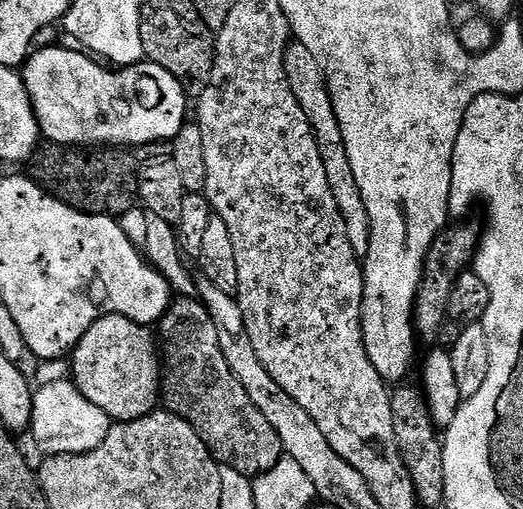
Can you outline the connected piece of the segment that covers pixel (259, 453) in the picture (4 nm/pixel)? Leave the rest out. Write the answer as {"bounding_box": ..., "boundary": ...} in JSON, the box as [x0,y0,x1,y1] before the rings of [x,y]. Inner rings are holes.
{"bounding_box":[158,296,286,479],"boundary":[[[177,296],[158,323],[158,348],[162,354],[163,404],[168,404],[165,405],[167,412],[178,414],[182,419],[186,419],[186,423],[190,423],[190,427],[194,427],[194,431],[198,431],[198,435],[221,466],[234,468],[242,476],[255,479],[260,474],[270,471],[286,456],[284,444],[278,437],[278,431],[270,427],[266,415],[262,415],[262,411],[258,411],[258,407],[250,403],[250,395],[246,395],[246,387],[238,383],[238,375],[230,371],[230,363],[226,363],[226,355],[222,355],[222,347],[218,343],[216,324],[212,322],[212,316],[208,314],[204,302],[195,296],[192,297]]]}

